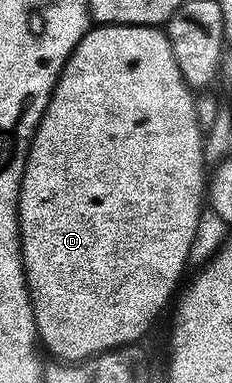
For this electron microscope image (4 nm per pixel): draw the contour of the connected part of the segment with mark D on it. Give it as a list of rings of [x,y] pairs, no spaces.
[[[100,25],[92,28],[73,51],[57,83],[53,99],[41,119],[39,130],[31,140],[19,196],[19,237],[23,241],[23,269],[27,272],[35,327],[39,330],[42,348],[46,352],[48,349],[54,360],[78,363],[100,357],[102,353],[134,346],[166,311],[171,296],[173,301],[180,292],[184,284],[183,272],[187,269],[187,260],[190,259],[191,252],[195,249],[195,240],[199,237],[199,220],[203,217],[203,207],[205,211],[205,190],[209,185],[209,169],[207,171],[203,166],[205,131],[197,119],[196,100],[196,94],[181,75],[181,67],[177,67],[177,55],[173,55],[171,40],[162,28]]]

